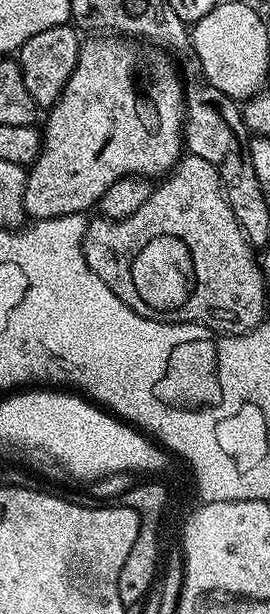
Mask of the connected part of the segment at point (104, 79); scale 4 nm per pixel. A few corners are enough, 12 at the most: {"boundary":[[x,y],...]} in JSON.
{"boundary":[[80,46],[27,169],[33,221],[163,177],[184,142],[167,55]]}

